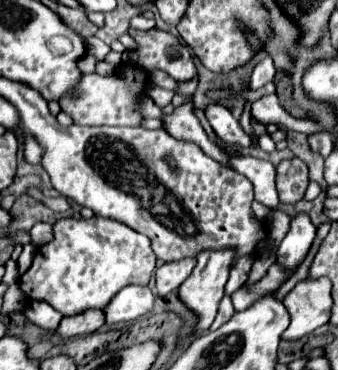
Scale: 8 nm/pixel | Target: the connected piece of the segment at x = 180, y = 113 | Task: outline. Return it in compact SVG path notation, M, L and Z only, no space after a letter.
M192 103L182 105L176 109L174 115L166 115L166 131L172 133L176 139L190 139L196 141L204 153L208 153L212 159L216 159L222 165L228 165L228 157L208 139L206 131L202 129L200 121L192 113Z

